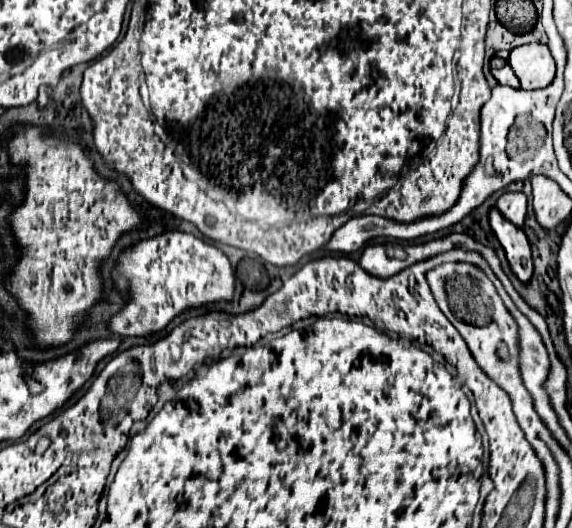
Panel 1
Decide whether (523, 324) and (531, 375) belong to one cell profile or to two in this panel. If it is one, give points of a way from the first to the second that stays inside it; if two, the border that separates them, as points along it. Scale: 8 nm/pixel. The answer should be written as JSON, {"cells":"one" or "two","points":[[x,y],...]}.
{"cells":"one","points":[[526,350]]}

